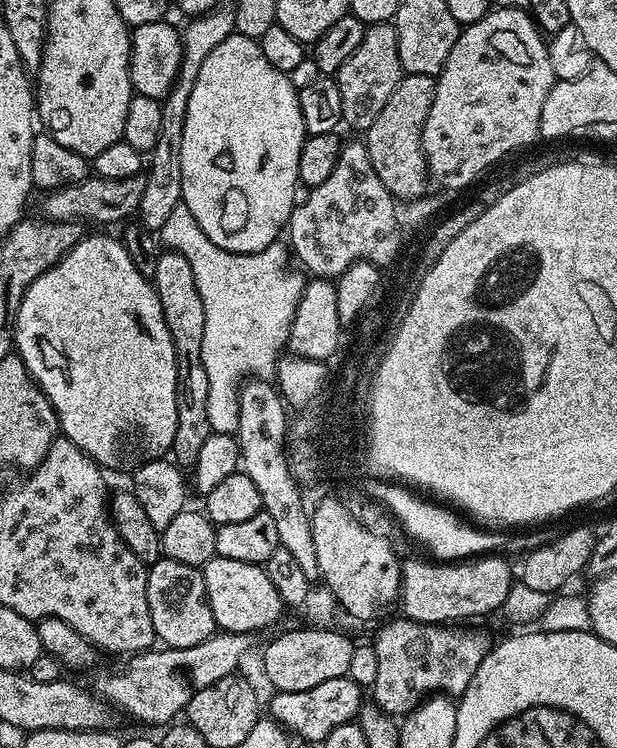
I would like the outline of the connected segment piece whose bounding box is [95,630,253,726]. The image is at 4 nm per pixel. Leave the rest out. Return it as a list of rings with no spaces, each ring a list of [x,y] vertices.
[[[217,631],[198,646],[185,648],[157,647],[155,650],[137,652],[127,657],[128,665],[117,672],[108,672],[96,680],[95,691],[117,713],[125,712],[140,724],[167,726],[187,709],[190,698],[206,686],[214,686],[222,678],[233,675],[240,659],[248,652],[253,637],[246,632]]]

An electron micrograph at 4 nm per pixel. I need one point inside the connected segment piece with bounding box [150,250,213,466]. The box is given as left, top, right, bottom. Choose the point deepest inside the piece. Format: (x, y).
(174, 281)

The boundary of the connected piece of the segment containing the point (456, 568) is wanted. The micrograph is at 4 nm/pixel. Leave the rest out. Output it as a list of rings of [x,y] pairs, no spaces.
[[[489,554],[483,558],[473,559],[471,562],[433,562],[431,559],[423,558],[424,560],[404,560],[400,566],[400,595],[398,597],[399,607],[404,607],[403,615],[409,620],[416,620],[420,624],[442,624],[451,625],[453,622],[460,622],[456,620],[468,620],[471,616],[484,616],[487,612],[492,612],[503,605],[506,594],[512,588],[514,583],[514,572],[508,569],[508,564],[503,555]]]

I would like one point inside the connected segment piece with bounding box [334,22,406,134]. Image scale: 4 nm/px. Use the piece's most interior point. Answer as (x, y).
(371, 74)

